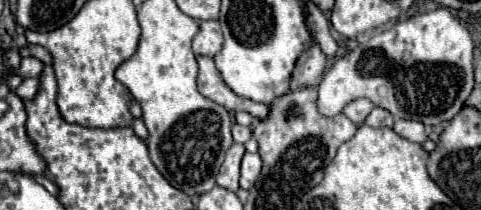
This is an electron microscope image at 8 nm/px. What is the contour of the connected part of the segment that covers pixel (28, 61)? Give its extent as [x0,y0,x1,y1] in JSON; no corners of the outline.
[18,56,44,78]

